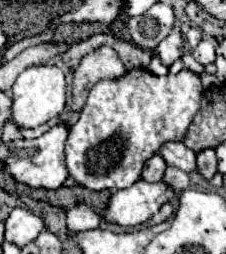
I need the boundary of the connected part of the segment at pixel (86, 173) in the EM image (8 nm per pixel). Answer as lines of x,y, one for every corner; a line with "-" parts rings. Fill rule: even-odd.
132,69
114,81
100,81
90,89
78,121
70,127
64,155
68,175
92,191
118,191
140,179
144,163
166,141
182,141
200,109
204,87
200,79
182,69
178,75
156,77
146,69

